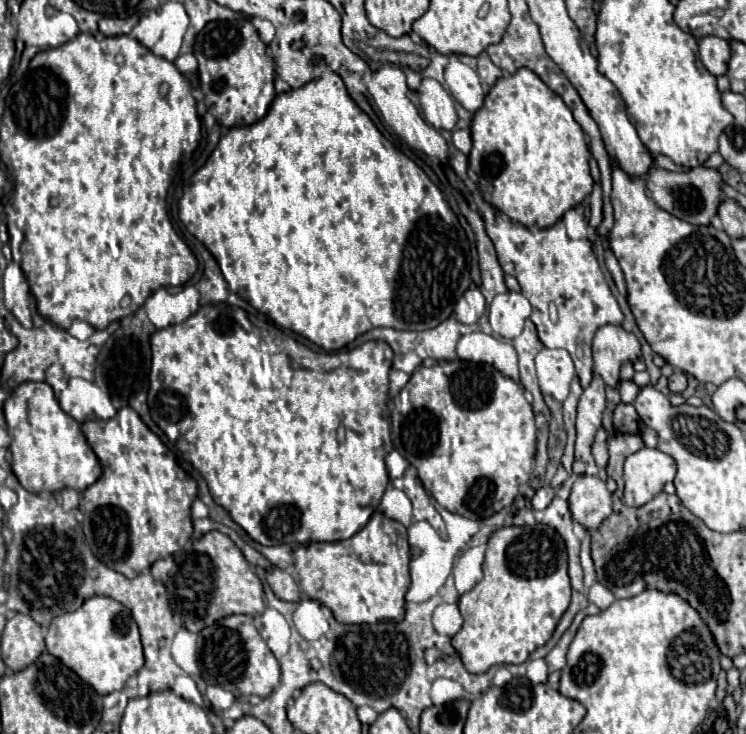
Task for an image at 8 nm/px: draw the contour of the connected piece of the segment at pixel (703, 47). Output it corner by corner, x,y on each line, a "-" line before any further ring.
704,36
700,38
700,60
708,68
710,74
722,76
728,70
730,60
730,46
726,40
716,36

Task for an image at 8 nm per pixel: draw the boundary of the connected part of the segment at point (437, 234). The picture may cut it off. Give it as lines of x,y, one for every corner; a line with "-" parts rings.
326,72
324,76
304,84
302,88
278,94
268,114
260,122
230,128
220,138
216,150
210,154
206,164
184,186
178,210
186,230
212,252
222,270
222,276
228,282
228,288
234,294
238,294
258,312
266,314
274,324
308,338
312,344
320,346
326,352
342,350
356,336
378,326
388,326
396,330
428,330
432,326
438,326
452,314
460,294
464,294
464,290
470,286
470,246
456,214
442,198
440,188
432,184
422,168
418,168
408,156
404,156
398,148
394,148
390,140
386,140
378,132
374,122
348,96
342,78
334,72

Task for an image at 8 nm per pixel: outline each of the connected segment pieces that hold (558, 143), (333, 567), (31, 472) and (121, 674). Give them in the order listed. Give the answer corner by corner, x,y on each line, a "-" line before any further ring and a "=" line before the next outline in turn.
520,68
512,76
502,76
494,84
484,100
484,106
474,114
470,132
472,152
468,156
468,164
478,176
482,198
514,222
528,228
548,228
592,192
594,180
588,168
590,152
580,124
574,120
564,100
556,92
548,90
548,86
544,86
544,82
528,68
=
374,512
368,524
354,536
338,542
312,542
294,550
294,578
300,590
328,606
338,622
376,624
404,618
404,596
410,586
410,550
406,528
=
24,382
4,404
4,416
12,430
12,472
28,492
60,492
62,488
74,488
84,492
94,484
102,466
92,448
88,446
80,424
70,418
58,404
52,386
46,382
=
106,596
88,598
78,610
56,616
46,634
46,650
84,678
100,696
122,690
126,680
144,666
140,632
130,610

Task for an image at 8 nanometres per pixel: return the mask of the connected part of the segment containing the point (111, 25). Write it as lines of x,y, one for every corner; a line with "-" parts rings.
138,14
130,16
130,18
102,18
98,22
98,30
104,36
116,36
116,34
130,34
130,30
134,28
134,24
138,22

